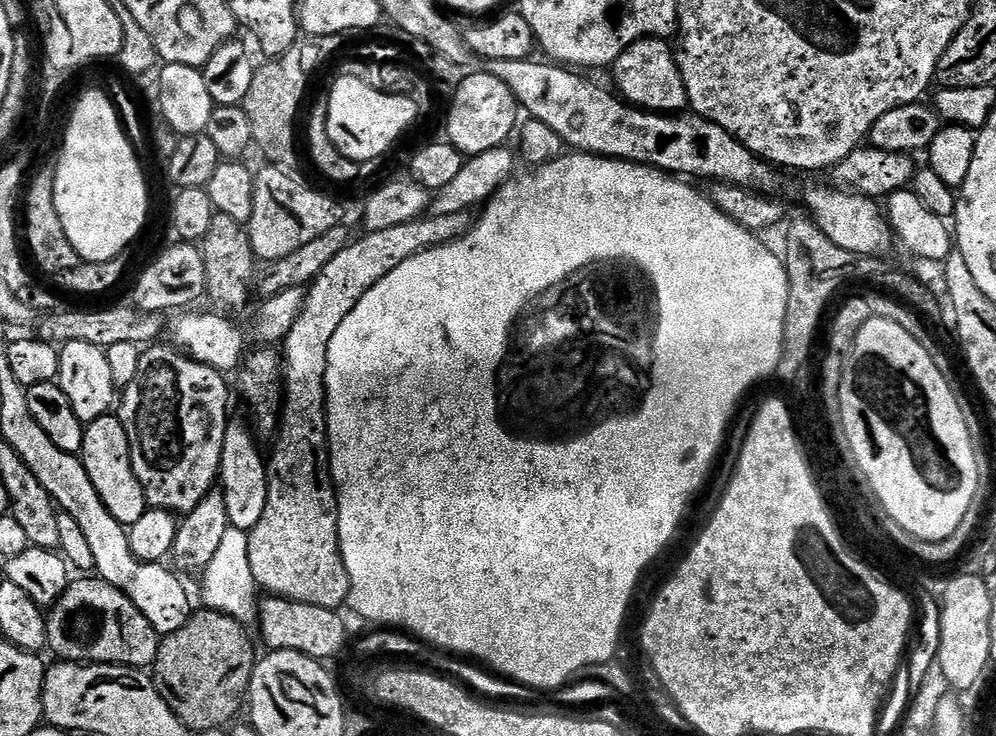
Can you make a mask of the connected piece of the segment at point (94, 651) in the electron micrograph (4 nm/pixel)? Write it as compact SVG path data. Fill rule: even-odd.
M76 578L56 599L47 613L48 643L55 659L70 664L121 664L127 668L151 669L161 637L146 622L142 610L114 586L99 578Z

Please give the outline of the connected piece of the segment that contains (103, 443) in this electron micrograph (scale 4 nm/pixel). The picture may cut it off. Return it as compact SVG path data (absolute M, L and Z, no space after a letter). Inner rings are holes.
M109 414L87 424L84 430L84 447L82 459L86 466L86 474L90 474L90 482L94 482L94 490L98 490L98 498L118 518L118 522L130 526L142 518L148 508L142 486L134 474L134 466L130 458L130 442L126 438L126 430L122 426L119 415Z

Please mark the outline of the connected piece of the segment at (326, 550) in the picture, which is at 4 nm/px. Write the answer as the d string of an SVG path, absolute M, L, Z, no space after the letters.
M468 212L441 216L430 214L402 226L357 235L342 250L338 250L338 254L334 254L330 262L326 262L322 274L318 274L318 278L307 286L302 314L298 314L298 322L294 322L290 334L286 334L282 342L284 402L280 409L276 445L272 448L272 457L269 455L266 460L266 510L262 510L258 526L254 526L248 533L250 569L256 579L257 589L264 591L265 588L265 593L274 596L333 610L343 609L347 600L349 603L354 592L354 580L346 570L340 549L340 507L336 501L336 482L332 478L332 458L328 455L328 395L324 385L324 375L328 369L328 343L330 338L334 338L338 326L346 322L346 314L350 314L350 310L354 310L354 306L362 302L362 294L366 294L366 290L382 282L382 278L386 278L390 270L398 270L402 262L414 258L420 252L441 248L443 244L459 240L473 227L474 220L470 217Z

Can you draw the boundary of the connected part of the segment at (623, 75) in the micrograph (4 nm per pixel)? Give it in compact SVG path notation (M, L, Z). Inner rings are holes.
M645 38L634 42L611 65L610 73L616 79L615 87L627 103L646 112L680 114L688 108L686 82L682 82L676 52L664 38Z

